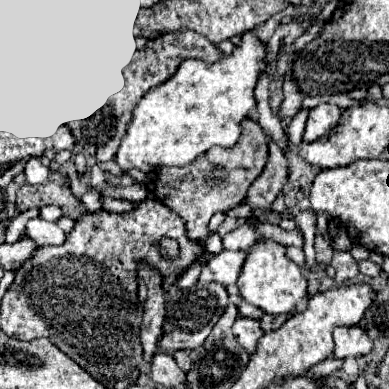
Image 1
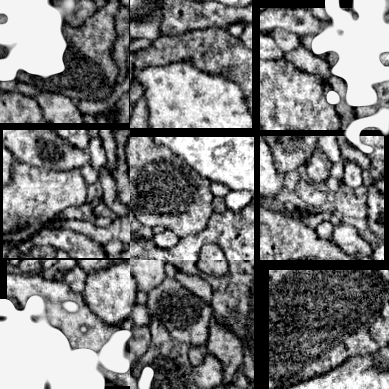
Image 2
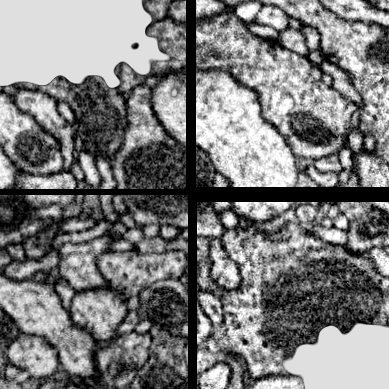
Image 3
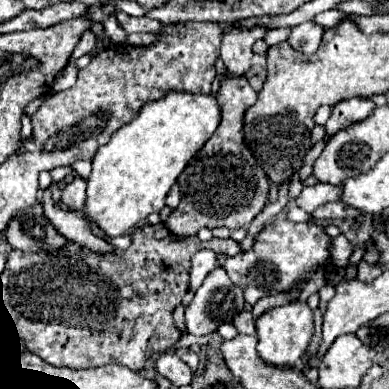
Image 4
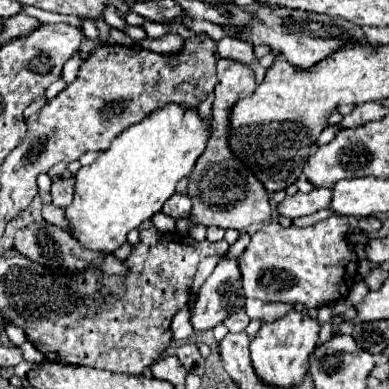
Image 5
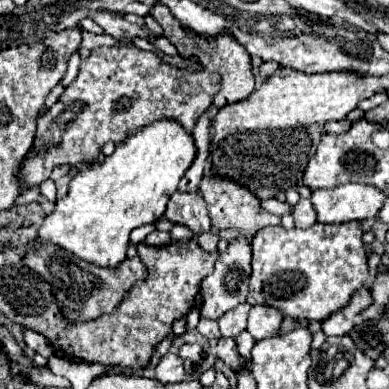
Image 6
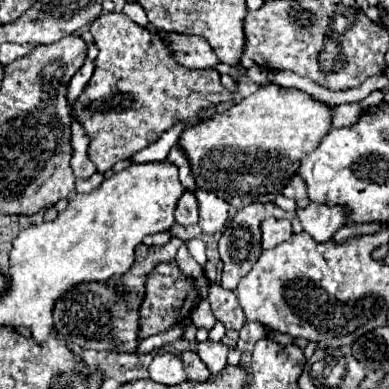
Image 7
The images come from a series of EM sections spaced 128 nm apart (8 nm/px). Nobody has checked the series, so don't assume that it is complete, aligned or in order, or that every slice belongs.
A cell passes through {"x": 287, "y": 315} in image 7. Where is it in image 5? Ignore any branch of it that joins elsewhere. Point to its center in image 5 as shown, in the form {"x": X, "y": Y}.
{"x": 316, "y": 266}

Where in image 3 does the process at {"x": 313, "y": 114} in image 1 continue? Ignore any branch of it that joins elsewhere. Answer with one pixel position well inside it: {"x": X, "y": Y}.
{"x": 36, "y": 105}

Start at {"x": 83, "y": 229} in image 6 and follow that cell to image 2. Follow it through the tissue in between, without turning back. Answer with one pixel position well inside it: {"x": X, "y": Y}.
{"x": 207, "y": 117}

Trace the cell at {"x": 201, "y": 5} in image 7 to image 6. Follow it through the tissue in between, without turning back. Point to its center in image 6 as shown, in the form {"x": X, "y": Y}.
{"x": 220, "y": 53}

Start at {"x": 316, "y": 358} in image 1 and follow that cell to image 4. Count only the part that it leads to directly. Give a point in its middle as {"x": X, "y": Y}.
{"x": 356, "y": 303}

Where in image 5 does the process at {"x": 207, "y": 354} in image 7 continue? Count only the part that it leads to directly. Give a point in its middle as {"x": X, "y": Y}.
{"x": 235, "y": 348}

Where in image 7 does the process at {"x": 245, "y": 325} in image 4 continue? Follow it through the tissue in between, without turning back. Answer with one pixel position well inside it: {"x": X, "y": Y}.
{"x": 225, "y": 305}

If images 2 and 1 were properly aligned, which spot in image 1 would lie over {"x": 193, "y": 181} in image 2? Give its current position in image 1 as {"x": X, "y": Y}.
{"x": 190, "y": 174}

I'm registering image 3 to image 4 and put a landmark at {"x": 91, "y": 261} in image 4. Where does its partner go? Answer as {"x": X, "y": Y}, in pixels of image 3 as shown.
{"x": 299, "y": 268}

